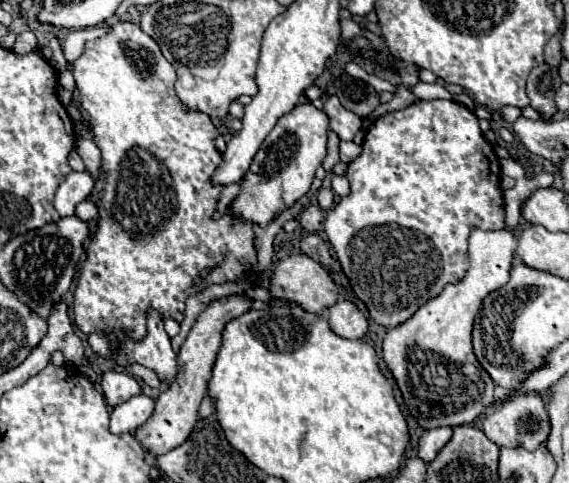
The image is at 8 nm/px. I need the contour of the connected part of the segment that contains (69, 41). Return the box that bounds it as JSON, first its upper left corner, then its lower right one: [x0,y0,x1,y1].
[62,27,108,63]

